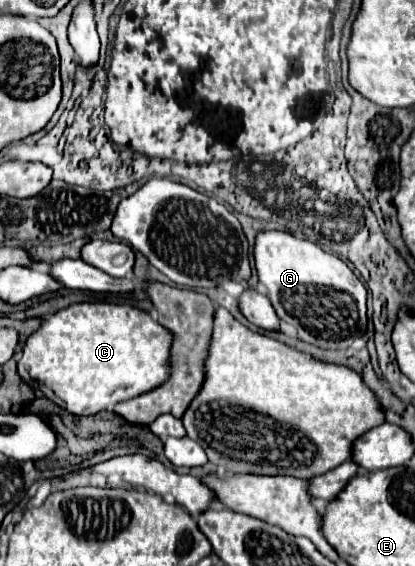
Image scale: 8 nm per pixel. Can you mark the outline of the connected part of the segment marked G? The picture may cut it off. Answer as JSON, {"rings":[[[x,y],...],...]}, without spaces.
{"rings":[[[266,230],[256,236],[254,260],[276,314],[298,330],[300,340],[328,350],[330,340],[342,342],[366,334],[366,288],[334,254],[288,232]]]}

